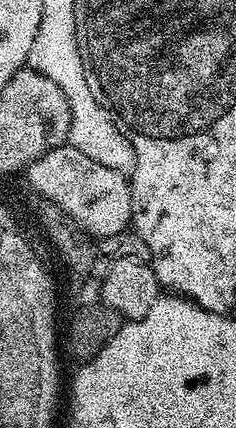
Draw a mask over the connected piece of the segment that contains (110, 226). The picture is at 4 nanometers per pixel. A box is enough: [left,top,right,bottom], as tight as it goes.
[23,144,133,233]

